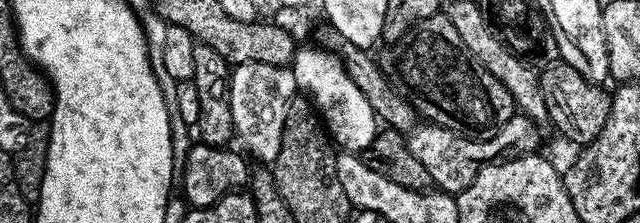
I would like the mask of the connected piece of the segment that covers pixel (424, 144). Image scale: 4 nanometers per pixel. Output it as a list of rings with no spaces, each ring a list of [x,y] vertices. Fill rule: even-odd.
[[[516,114],[505,122],[497,131],[490,133],[486,138],[472,138],[467,134],[460,134],[451,128],[442,128],[440,124],[430,122],[420,123],[406,133],[409,150],[413,150],[415,157],[429,170],[432,185],[436,189],[448,194],[464,192],[473,178],[485,164],[498,161],[510,148],[515,150],[535,150],[539,144],[540,129],[534,121],[522,114]],[[423,124],[423,125],[422,125]],[[500,155],[500,156],[499,156]]]

